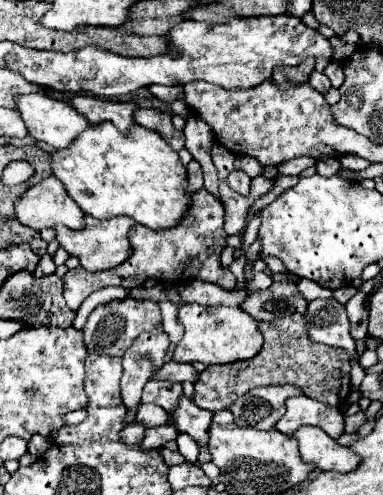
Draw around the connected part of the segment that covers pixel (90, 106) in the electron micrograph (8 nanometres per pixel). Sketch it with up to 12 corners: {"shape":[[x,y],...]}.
{"shape":[[74,96],[70,104],[92,124],[122,132],[136,124],[132,102]]}

